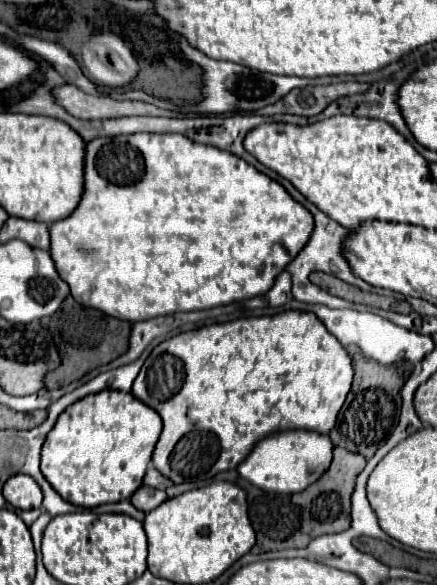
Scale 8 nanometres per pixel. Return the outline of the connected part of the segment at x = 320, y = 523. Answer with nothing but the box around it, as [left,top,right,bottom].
[238,447,366,553]

